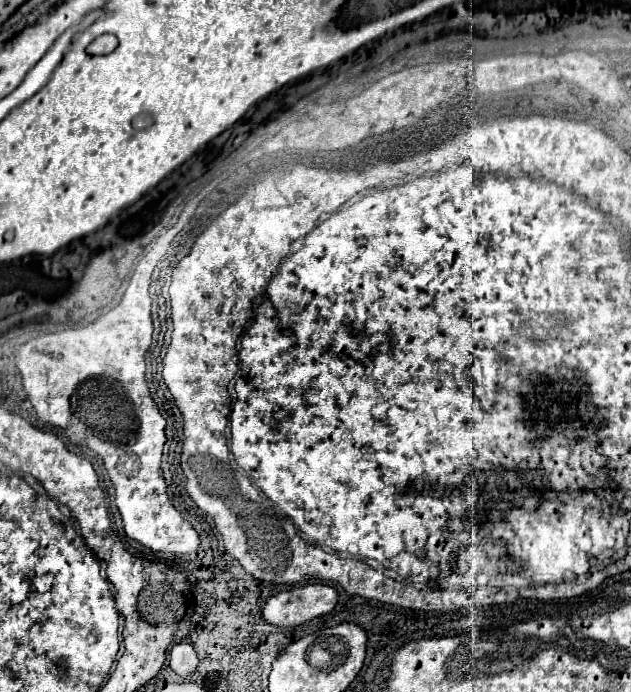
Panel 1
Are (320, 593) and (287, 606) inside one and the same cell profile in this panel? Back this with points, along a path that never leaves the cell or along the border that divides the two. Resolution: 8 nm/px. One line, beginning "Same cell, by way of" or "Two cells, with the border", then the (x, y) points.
Same cell, by way of (297, 604)

